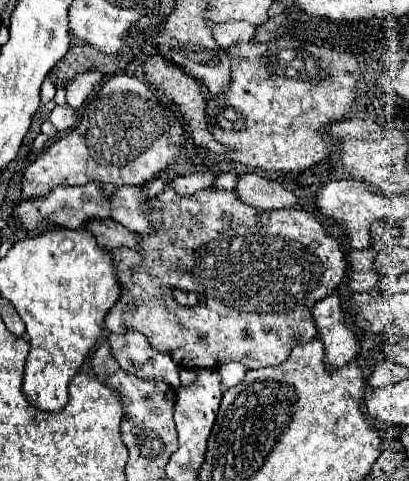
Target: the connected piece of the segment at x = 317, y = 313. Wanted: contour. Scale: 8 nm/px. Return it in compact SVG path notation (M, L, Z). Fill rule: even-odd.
M337 292L313 306L313 320L317 324L319 338L325 344L325 362L331 368L341 368L359 354L359 340L345 322Z

